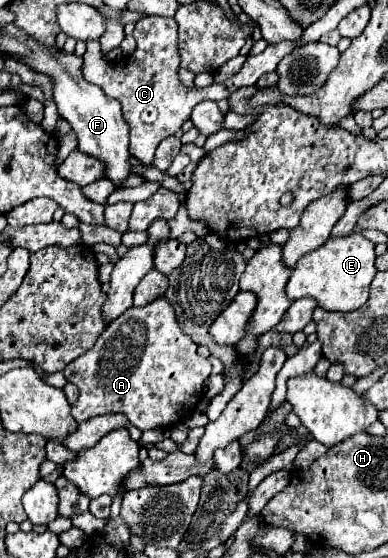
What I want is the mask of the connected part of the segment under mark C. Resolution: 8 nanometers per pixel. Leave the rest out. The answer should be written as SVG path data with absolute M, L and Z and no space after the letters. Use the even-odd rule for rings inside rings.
M145 16L135 24L133 38L137 42L137 48L133 54L123 56L117 62L107 62L101 54L101 44L97 40L87 42L87 52L83 56L83 76L85 80L97 84L103 88L103 92L109 98L115 98L121 102L123 116L131 128L131 144L129 152L133 158L137 158L145 168L153 166L153 156L159 146L159 142L167 136L173 136L185 120L191 118L191 110L201 100L221 100L229 98L235 90L245 86L255 86L259 76L273 72L283 56L287 56L293 50L291 42L267 46L257 56L247 56L243 68L229 80L221 84L211 84L207 88L185 88L177 78L179 68L179 46L177 46L177 22L175 18L163 18L163 16Z

